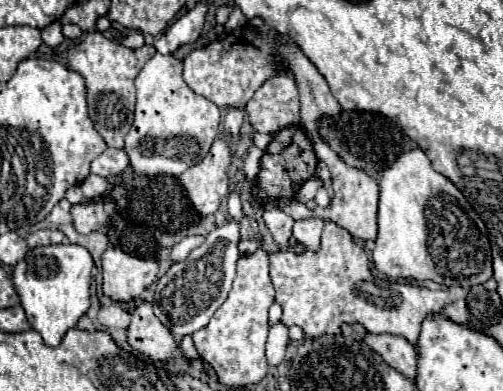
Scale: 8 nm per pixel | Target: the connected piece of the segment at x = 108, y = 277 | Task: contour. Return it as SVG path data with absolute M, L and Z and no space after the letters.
M109 248L103 254L103 294L129 302L155 282L157 272L157 258L135 258L119 248Z

